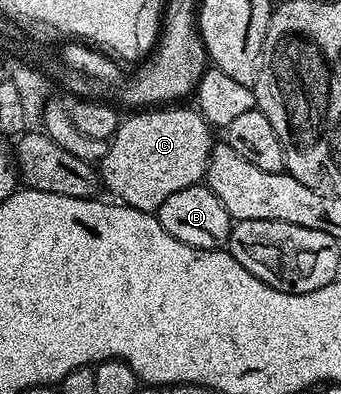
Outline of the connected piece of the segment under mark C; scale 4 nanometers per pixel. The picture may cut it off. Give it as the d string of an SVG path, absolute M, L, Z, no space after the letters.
M154 107L149 111L134 111L127 121L125 118L119 124L100 162L100 181L104 189L111 193L111 198L145 213L154 213L160 203L168 199L168 195L176 195L176 191L184 191L184 187L192 187L205 178L210 153L216 144L216 138L210 134L213 133L212 126L198 114L197 108L178 108L182 107Z

